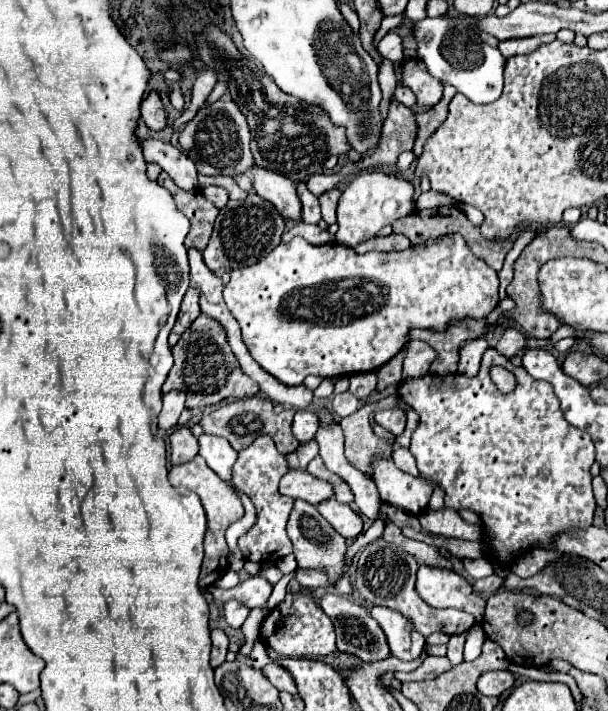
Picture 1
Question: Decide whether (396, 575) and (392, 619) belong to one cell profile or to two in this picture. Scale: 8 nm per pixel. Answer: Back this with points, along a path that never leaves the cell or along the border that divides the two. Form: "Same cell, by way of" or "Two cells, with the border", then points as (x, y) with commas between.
Two cells, with the border (372, 606), (385, 606), (392, 610), (399, 610), (414, 623), (415, 629), (425, 637)

